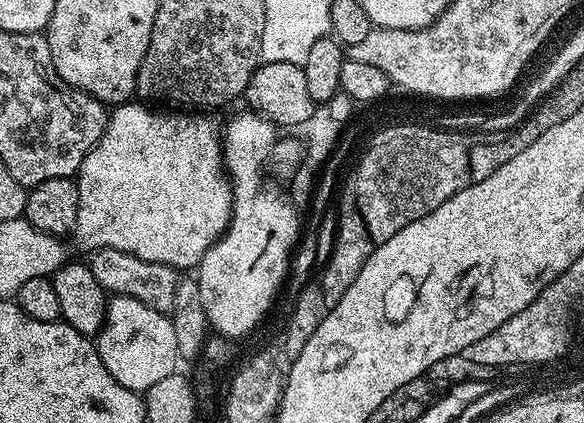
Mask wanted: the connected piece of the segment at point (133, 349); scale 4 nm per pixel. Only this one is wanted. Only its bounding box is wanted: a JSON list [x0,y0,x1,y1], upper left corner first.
[95,295,180,394]

